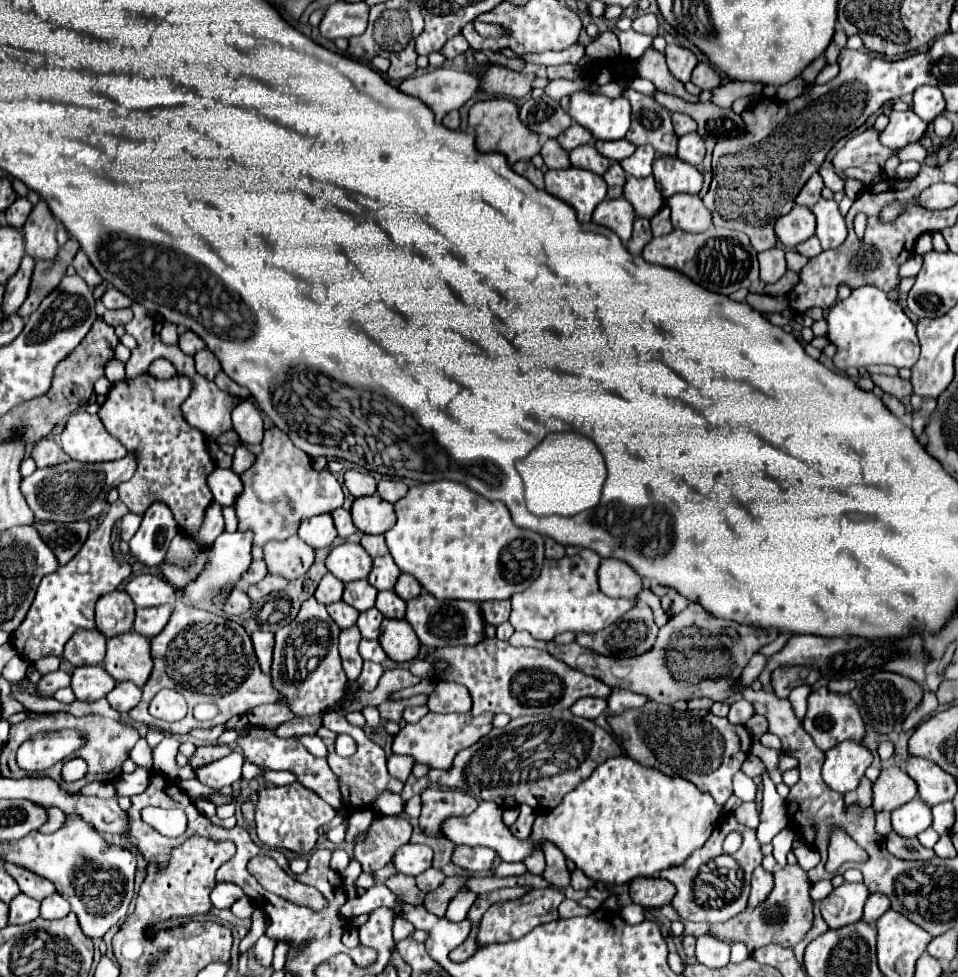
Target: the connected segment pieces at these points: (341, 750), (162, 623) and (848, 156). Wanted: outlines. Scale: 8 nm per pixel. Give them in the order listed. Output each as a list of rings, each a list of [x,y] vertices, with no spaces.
[[[337,734],[337,740],[335,740],[335,752],[341,757],[349,757],[353,755],[357,750],[355,740],[351,740],[351,736],[347,734]]]
[[[173,606],[137,608],[137,618],[135,618],[133,630],[147,636],[147,638],[153,638],[167,626],[171,612],[173,612]]]
[[[869,128],[863,134],[847,140],[847,144],[833,158],[835,170],[863,168],[867,172],[883,172],[883,166],[891,156],[891,150],[883,148],[877,138],[879,134],[873,128]]]

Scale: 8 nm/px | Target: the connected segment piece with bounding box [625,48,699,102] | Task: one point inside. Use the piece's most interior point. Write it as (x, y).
(651, 65)

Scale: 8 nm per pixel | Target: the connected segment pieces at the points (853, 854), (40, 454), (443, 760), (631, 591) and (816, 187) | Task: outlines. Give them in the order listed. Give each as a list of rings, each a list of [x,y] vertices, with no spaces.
[[[835,828],[831,834],[831,844],[829,844],[829,860],[827,868],[837,870],[843,862],[865,862],[869,856],[863,848],[859,848],[845,832],[843,828]]]
[[[43,438],[39,440],[33,450],[31,450],[31,458],[35,460],[37,468],[47,468],[47,466],[55,466],[55,464],[63,464],[69,460],[69,456],[63,452],[63,448],[51,440],[51,438]]]
[[[429,712],[423,720],[417,724],[405,724],[405,728],[399,730],[399,734],[393,738],[393,752],[395,754],[409,754],[419,764],[429,764],[431,768],[451,768],[451,762],[457,752],[463,748],[475,744],[481,736],[485,736],[491,730],[493,714],[483,714],[473,718],[471,714],[433,714]]]
[[[603,558],[599,566],[599,588],[611,598],[637,598],[643,578],[623,560]]]
[[[813,174],[807,180],[807,184],[801,188],[801,192],[799,192],[799,196],[797,196],[795,202],[801,204],[801,206],[807,206],[807,208],[813,208],[815,202],[821,198],[821,188],[823,188],[821,176],[819,174]]]

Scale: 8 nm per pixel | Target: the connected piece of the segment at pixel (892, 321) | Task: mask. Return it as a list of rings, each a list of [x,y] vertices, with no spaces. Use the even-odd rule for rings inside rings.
[[[875,286],[857,288],[847,300],[839,300],[829,310],[827,324],[827,338],[837,346],[837,354],[833,358],[837,370],[847,370],[849,366],[867,368],[871,364],[913,368],[913,364],[919,360],[919,340],[915,334],[915,324],[907,318],[897,302],[889,300],[887,294]]]

